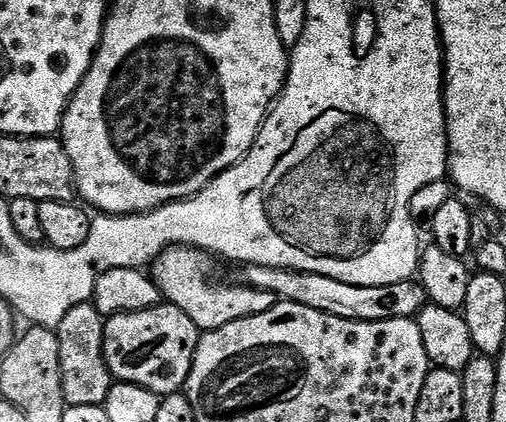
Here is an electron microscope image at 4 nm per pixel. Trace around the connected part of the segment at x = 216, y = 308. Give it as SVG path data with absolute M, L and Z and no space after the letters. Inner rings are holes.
M172 245L170 249L164 249L151 265L153 282L157 285L158 291L161 292L162 298L168 304L179 307L179 311L183 311L183 315L187 315L197 324L198 330L208 331L210 329L218 329L227 323L235 323L244 317L259 315L275 304L273 294L267 291L259 291L258 289L250 289L244 283L238 283L238 285L220 285L213 278L213 261L214 258L206 253L204 249L190 249L188 245Z

